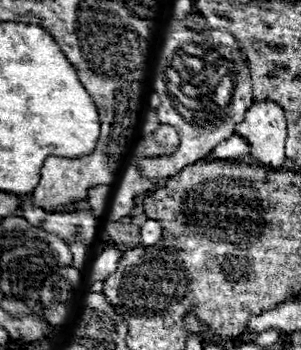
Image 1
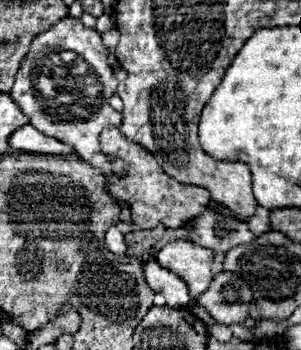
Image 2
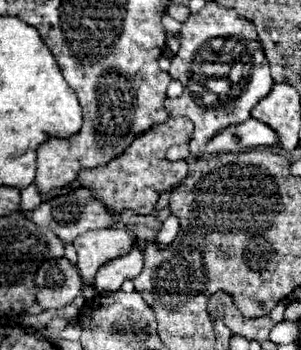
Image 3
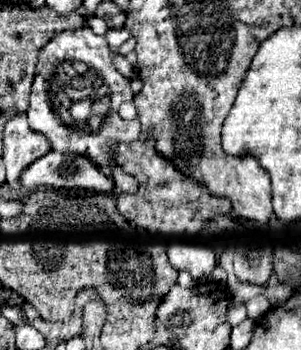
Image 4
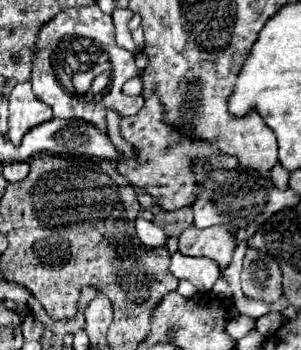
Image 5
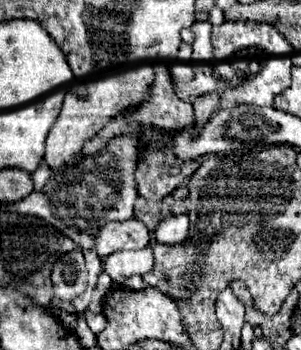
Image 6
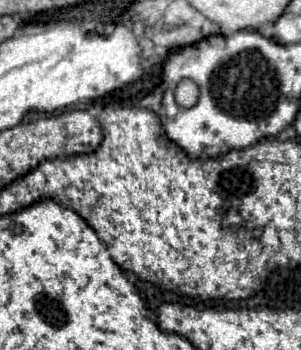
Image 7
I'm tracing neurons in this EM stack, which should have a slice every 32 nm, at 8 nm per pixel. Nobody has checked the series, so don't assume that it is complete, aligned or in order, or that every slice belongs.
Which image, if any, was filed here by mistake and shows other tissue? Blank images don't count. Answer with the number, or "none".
7

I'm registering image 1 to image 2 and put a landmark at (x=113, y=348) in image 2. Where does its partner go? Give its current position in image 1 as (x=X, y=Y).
(x=147, y=342)

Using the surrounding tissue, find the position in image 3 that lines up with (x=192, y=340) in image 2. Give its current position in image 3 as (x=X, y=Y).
(x=91, y=326)

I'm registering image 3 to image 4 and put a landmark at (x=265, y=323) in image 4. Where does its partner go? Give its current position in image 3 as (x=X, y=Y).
(x=49, y=345)

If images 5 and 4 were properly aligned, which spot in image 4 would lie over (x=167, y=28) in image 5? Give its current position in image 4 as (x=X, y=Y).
(x=164, y=48)

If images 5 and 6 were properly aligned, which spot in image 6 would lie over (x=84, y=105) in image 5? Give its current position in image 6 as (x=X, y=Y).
(x=237, y=93)

